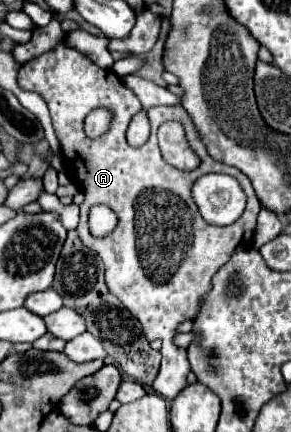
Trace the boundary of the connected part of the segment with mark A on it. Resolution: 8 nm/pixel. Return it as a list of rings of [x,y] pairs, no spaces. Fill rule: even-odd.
[[[66,43],[24,63],[18,73],[18,85],[24,91],[40,93],[48,103],[52,125],[62,147],[64,169],[68,169],[68,175],[72,175],[74,183],[84,193],[78,225],[80,241],[102,259],[110,293],[114,293],[132,317],[140,321],[144,337],[162,339],[162,367],[152,389],[166,401],[172,401],[188,385],[186,377],[190,373],[186,351],[173,344],[176,325],[194,319],[200,297],[210,289],[214,271],[232,257],[242,239],[246,241],[246,247],[252,245],[258,199],[250,179],[238,169],[226,167],[206,155],[192,119],[180,105],[152,107],[152,117],[148,117],[152,127],[148,143],[138,149],[130,147],[126,143],[126,129],[132,117],[142,109],[138,97],[124,87],[116,73],[100,69],[86,59],[86,55],[70,49]],[[102,107],[114,115],[112,123],[102,137],[90,139],[84,131],[84,119],[90,111]],[[166,121],[178,121],[186,127],[188,145],[200,157],[196,171],[178,171],[160,159],[156,131]],[[204,173],[226,173],[242,185],[248,203],[236,223],[228,227],[212,227],[198,215],[198,207],[190,199],[190,185]],[[96,203],[108,205],[120,219],[116,231],[106,239],[94,239],[88,231],[88,209]]]

